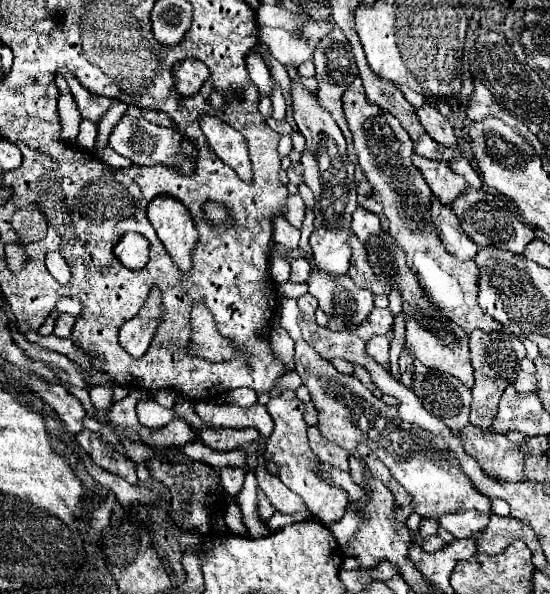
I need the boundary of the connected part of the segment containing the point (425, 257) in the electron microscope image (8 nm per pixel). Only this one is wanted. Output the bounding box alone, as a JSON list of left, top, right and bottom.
[342,76,504,334]

